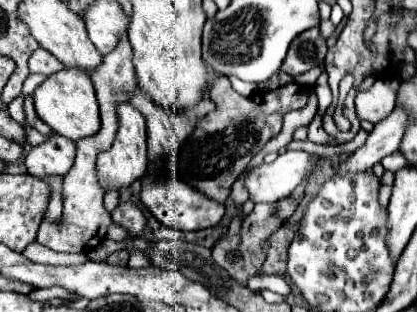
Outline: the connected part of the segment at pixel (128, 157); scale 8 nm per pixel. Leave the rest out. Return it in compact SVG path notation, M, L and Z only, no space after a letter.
M119 102L119 106L115 106L117 118L119 118L119 130L115 136L115 142L111 146L111 150L103 150L97 156L97 174L99 174L99 182L101 186L107 190L111 186L129 186L135 180L139 180L145 170L147 170L147 126L145 126L145 116L135 110L129 102Z

